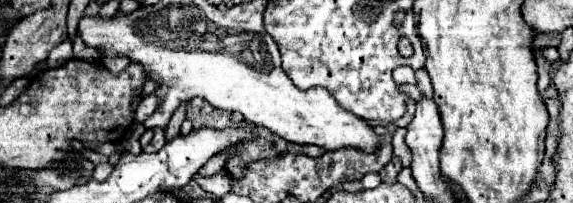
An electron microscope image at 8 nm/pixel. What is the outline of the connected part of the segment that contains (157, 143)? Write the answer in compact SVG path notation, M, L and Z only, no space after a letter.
M154 129L154 139L150 141L150 145L144 147L144 151L146 151L146 153L156 153L156 151L160 151L160 149L164 147L164 143L166 143L166 139L164 139L164 129Z

